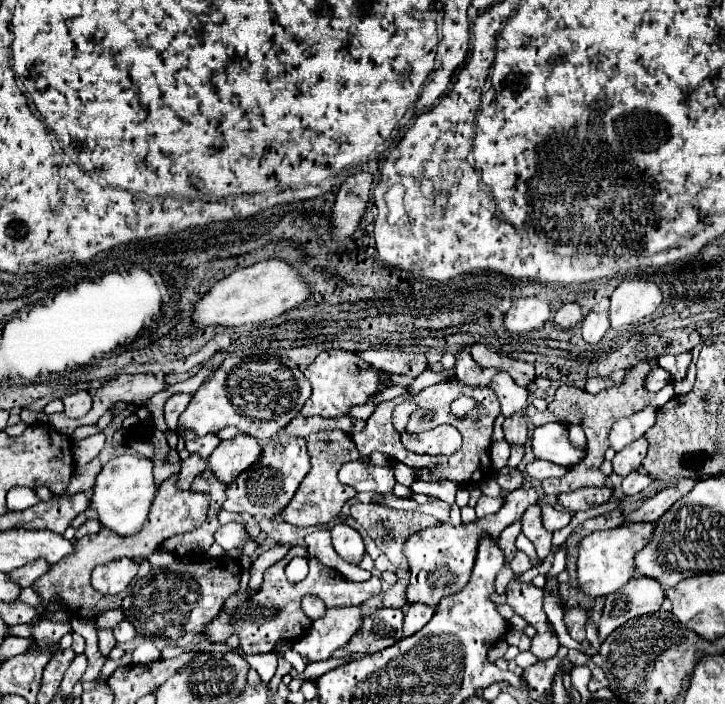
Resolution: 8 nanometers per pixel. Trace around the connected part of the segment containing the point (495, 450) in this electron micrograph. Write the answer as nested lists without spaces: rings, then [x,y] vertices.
[[[498,441],[492,445],[492,451],[490,451],[490,457],[492,457],[492,463],[494,467],[504,467],[508,457],[510,457],[510,445],[506,441]]]

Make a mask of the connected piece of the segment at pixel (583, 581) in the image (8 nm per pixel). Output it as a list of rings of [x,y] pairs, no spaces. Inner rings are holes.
[[[628,523],[606,531],[596,531],[582,539],[578,549],[578,591],[590,599],[606,597],[624,587],[634,577],[634,553],[638,553],[654,531],[654,523]]]

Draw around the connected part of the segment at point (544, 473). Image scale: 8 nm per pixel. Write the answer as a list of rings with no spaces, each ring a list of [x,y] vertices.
[[[534,459],[524,467],[524,479],[526,481],[544,481],[548,477],[562,477],[566,473],[564,467],[558,467],[550,461],[542,461],[542,459]]]

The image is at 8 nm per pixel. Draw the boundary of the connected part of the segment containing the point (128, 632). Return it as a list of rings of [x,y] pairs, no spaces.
[[[122,621],[118,627],[114,627],[114,637],[118,643],[128,643],[136,637],[136,631],[128,621]]]

